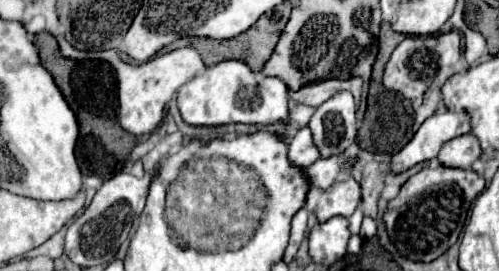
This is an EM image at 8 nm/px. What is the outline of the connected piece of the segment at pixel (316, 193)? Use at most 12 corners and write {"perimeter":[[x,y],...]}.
{"perimeter":[[353,177],[331,189],[311,187],[305,209],[319,223],[349,217],[361,199]]}

